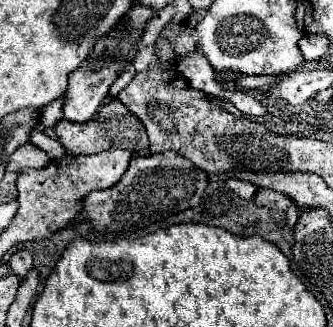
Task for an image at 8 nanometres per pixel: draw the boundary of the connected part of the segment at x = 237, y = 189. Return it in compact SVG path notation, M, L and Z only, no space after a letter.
M230 177L230 179L226 181L226 185L228 185L238 197L242 197L242 199L252 199L254 193L256 193L256 187L254 187L250 181L240 181L240 179Z

